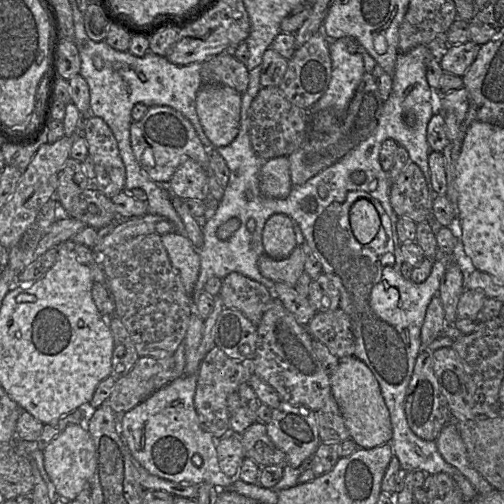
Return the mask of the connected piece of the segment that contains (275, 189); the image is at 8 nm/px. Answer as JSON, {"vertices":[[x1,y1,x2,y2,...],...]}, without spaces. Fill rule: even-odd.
{"vertices":[[279,156,265,161,258,178,262,195,269,198,286,198,292,188,288,157]]}

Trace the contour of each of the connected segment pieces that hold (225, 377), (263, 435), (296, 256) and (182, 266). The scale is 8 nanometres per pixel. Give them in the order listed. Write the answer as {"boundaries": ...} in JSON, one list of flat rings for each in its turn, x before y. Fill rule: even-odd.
{"boundaries":[[[214,346,203,358,199,369,194,396,194,407,201,422,201,428,220,439,231,433,230,412,227,407,227,398,237,392,243,383,248,383,251,377,251,367,228,357,220,348]],[[253,422,240,438,245,449,245,457,252,459,260,467,287,465,285,453,272,442,263,422]],[[300,245,281,260,275,260,264,253,258,258,257,266,263,277,275,283,282,282,295,287,298,278,304,272,304,254]],[[171,232,161,236,172,267,179,274,187,294,192,295,200,271,200,257,187,236]]]}

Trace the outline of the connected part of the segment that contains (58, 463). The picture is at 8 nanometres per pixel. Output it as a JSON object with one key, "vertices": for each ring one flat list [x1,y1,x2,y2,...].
{"vertices":[[70,424,43,450,44,469,55,488,58,499,71,501,81,492,90,490,96,465,96,450,88,431,80,425]]}

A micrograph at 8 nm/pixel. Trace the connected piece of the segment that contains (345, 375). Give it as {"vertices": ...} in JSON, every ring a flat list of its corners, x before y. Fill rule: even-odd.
{"vertices":[[353,356,341,358,330,375,331,395,335,399,349,431,350,439,359,448,371,449,390,443,392,427,390,414,377,379,370,368]]}

